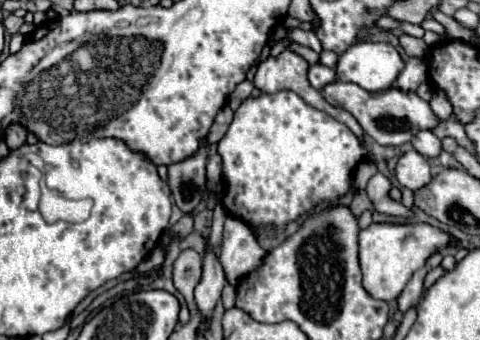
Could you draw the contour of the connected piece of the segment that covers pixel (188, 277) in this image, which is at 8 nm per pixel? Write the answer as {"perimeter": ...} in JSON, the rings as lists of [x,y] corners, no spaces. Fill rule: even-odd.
{"perimeter":[[[182,250],[180,256],[176,258],[176,262],[172,264],[174,272],[172,272],[172,282],[176,286],[176,290],[186,298],[190,310],[194,312],[194,288],[196,284],[202,280],[202,256],[194,250]]]}

